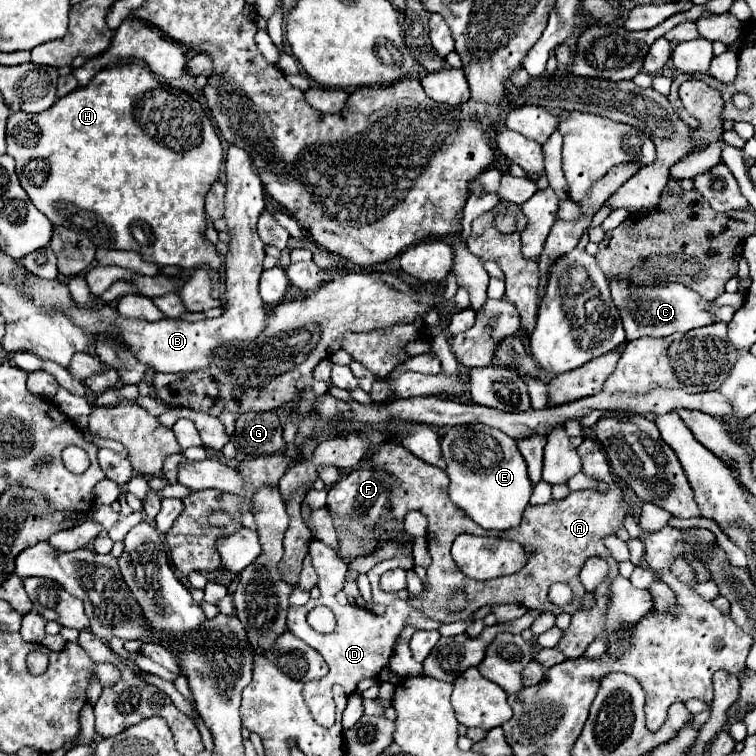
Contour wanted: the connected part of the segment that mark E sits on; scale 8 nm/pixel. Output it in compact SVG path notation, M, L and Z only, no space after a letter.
M481 423L457 425L443 437L441 449L451 479L449 497L457 507L461 507L483 529L503 531L521 523L533 483L527 475L525 459L511 437Z

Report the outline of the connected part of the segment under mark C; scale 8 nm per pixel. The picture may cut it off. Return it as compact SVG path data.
M611 281L611 297L621 313L623 327L627 333L627 341L653 335L667 337L671 333L687 333L697 327L705 327L711 323L729 323L733 319L733 307L715 307L711 301L705 301L701 295L693 293L681 283L653 285L653 287L637 287L627 281Z

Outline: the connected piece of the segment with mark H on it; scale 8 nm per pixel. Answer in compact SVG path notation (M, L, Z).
M123 63L113 65L107 69L101 69L87 87L79 87L71 91L69 95L61 97L51 105L47 111L31 115L15 111L7 119L7 155L11 155L17 161L17 177L21 181L21 187L29 195L31 203L53 223L53 225L65 225L67 229L77 229L77 233L85 233L97 247L105 249L123 249L123 251L137 251L141 257L149 263L157 265L177 265L183 269L197 269L197 267L211 267L215 271L223 265L220 257L217 257L215 247L205 237L205 195L213 187L213 183L219 179L221 173L221 161L223 161L223 149L219 135L213 129L211 119L207 117L201 103L177 87L169 87L165 81L157 81L153 73L137 63Z

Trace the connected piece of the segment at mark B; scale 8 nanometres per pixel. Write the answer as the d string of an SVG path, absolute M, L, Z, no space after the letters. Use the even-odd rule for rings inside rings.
M229 145L227 149L227 161L225 161L225 223L229 227L229 235L231 235L231 243L229 243L229 253L225 259L225 291L227 291L227 299L225 299L225 311L221 317L217 319L205 319L205 321L197 321L197 323L189 323L189 321L177 321L177 319L161 319L155 323L149 321L127 321L123 319L113 307L103 305L97 311L87 311L87 309L79 309L71 297L69 291L65 287L65 283L61 279L53 279L53 281L45 281L41 277L31 277L33 285L27 289L29 295L33 297L33 301L37 301L37 305L43 305L47 309L55 307L55 309L63 309L69 317L73 317L73 321L83 327L87 331L87 335L119 335L123 337L123 341L129 345L129 349L135 353L135 357L147 365L151 365L155 371L163 371L163 373L191 373L191 371L199 371L205 369L215 355L215 349L225 345L225 343L233 343L233 341L253 341L261 335L261 331L267 325L267 317L269 317L269 309L265 307L263 299L259 297L257 291L257 283L259 277L263 273L263 241L257 235L257 219L259 213L265 209L265 193L263 193L263 183L259 179L259 175L255 173L255 165L253 159L249 157L249 153L245 149L239 149L237 145Z

